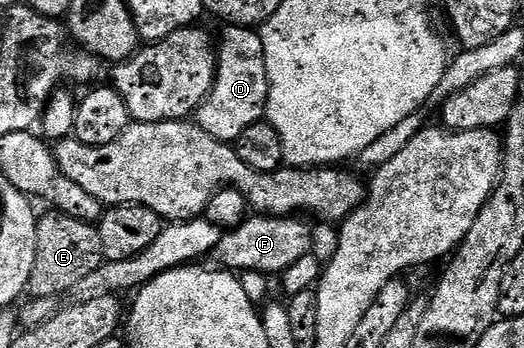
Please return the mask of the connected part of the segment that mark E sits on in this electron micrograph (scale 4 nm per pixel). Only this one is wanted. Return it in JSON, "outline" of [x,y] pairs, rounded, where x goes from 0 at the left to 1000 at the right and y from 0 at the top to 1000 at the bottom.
{"outline":[[[116,612],[80,618],[69,658],[69,761],[61,761],[61,796],[53,848],[57,859],[109,862],[111,848],[139,839],[168,796],[168,784],[183,784],[195,753],[191,716],[191,670],[177,641],[162,641],[145,624],[130,624]]]}

